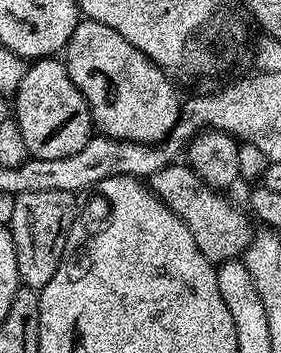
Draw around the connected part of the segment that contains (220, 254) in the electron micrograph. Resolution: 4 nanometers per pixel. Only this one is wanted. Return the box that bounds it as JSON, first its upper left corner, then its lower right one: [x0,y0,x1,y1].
[150,164,250,264]

